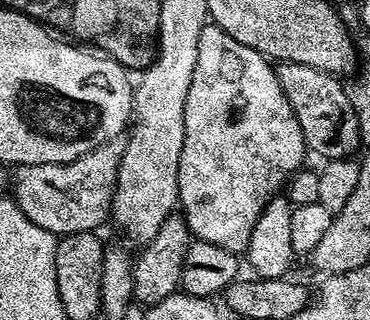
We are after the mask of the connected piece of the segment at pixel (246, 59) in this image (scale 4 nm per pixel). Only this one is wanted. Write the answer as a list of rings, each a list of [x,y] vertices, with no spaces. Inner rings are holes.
[[[208,25],[205,29],[201,29],[201,37],[197,45],[197,61],[183,106],[183,144],[179,153],[179,172],[177,173],[177,181],[179,182],[178,206],[181,208],[183,218],[187,220],[187,227],[191,230],[192,236],[196,240],[212,243],[226,251],[246,252],[249,237],[253,233],[253,225],[257,225],[265,205],[271,199],[276,198],[278,191],[275,190],[279,186],[282,188],[304,166],[303,155],[305,156],[305,144],[301,125],[297,125],[297,117],[281,89],[278,77],[275,76],[275,67],[269,62],[267,56],[257,49],[249,49],[249,45],[241,45],[241,41],[229,37],[229,33],[225,33],[219,27]]]

